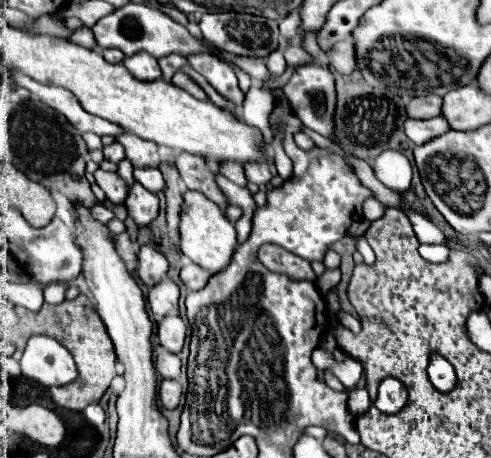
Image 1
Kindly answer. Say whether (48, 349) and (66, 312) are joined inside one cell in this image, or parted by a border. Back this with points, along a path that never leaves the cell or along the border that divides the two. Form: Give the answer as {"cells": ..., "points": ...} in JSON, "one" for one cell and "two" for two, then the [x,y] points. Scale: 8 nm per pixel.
{"cells":"two","points":[[23,351],[26,349],[28,340],[32,336],[44,335],[56,339],[74,357],[79,374],[77,381],[67,386],[48,389]]}

